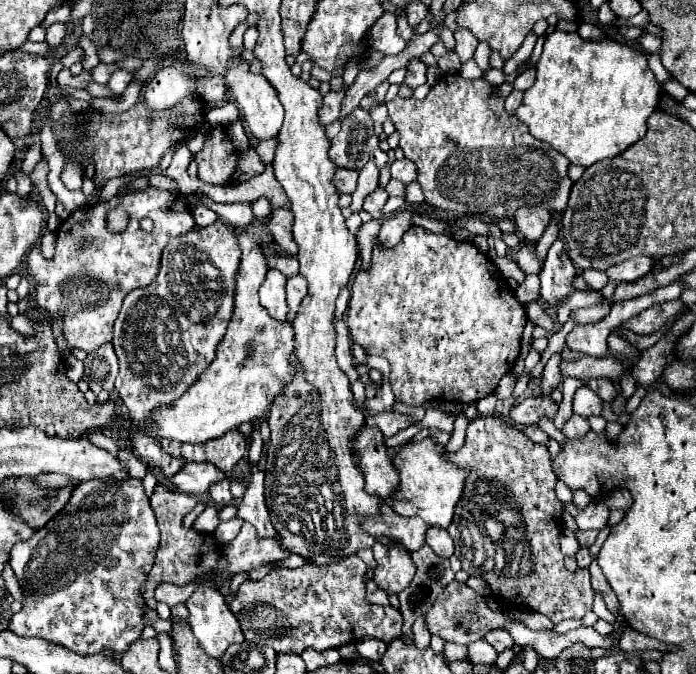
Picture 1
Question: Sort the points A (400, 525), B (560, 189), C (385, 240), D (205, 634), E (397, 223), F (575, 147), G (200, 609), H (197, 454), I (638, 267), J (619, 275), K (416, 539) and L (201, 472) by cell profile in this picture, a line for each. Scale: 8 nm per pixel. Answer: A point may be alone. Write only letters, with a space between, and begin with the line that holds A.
A K
B
C E
D G
F
H
I J
L

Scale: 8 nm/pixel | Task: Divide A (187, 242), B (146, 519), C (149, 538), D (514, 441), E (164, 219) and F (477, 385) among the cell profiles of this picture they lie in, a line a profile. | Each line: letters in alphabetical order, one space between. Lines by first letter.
A
B C
D
E
F

